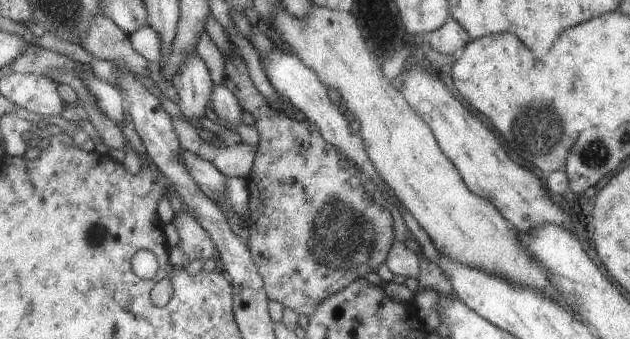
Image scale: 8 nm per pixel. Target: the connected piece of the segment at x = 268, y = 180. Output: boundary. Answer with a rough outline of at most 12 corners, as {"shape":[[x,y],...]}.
{"shape":[[256,118],[249,249],[271,301],[310,318],[385,262],[392,215],[317,124]]}

